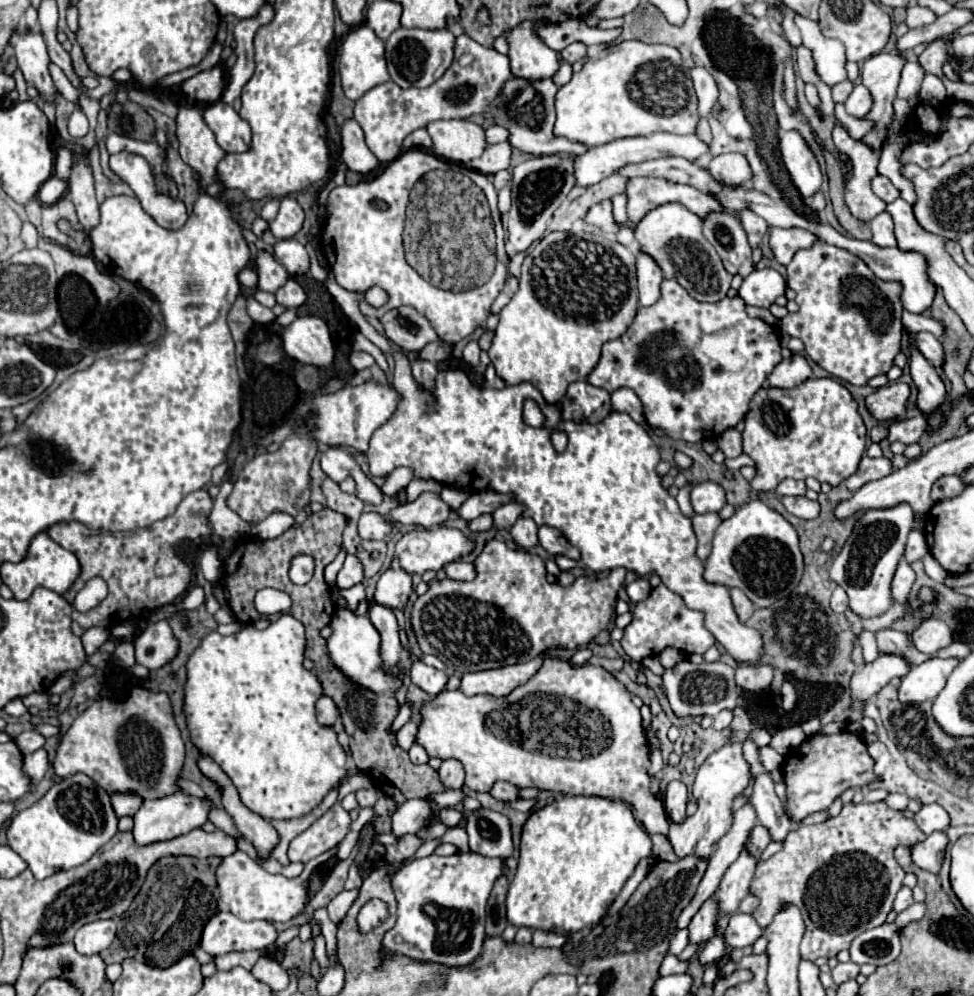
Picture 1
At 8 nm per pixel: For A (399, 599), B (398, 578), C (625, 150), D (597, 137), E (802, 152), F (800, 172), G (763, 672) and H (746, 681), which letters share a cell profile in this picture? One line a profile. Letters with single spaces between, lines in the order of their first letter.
A B
C
D
E F
G H

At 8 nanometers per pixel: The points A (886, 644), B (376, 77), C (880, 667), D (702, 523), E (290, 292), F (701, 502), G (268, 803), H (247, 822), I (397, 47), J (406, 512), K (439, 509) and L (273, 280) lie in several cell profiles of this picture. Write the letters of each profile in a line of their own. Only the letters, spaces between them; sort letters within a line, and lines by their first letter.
A
B
C
D
E
F
G
H
I
J K
L

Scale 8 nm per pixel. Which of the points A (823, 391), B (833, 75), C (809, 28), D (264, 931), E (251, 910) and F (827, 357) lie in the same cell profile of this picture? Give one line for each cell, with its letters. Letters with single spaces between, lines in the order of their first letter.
A
B C
D
E
F

